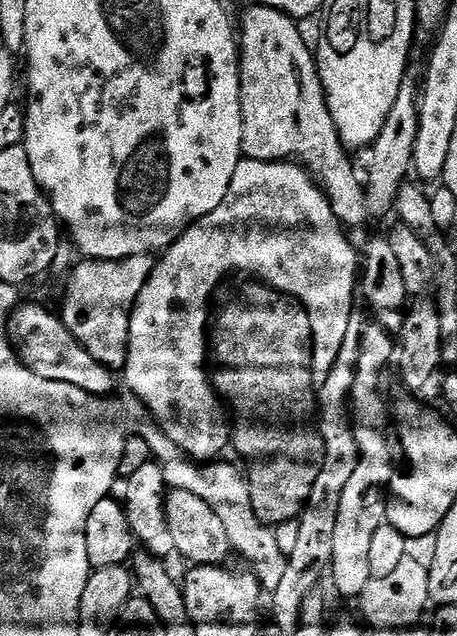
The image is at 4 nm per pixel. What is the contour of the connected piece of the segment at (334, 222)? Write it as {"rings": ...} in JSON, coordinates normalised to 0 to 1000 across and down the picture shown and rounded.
{"rings":[[[534,248],[521,258],[521,264],[512,264],[512,283],[503,283],[503,296],[495,302],[486,321],[477,321],[477,327],[468,327],[468,333],[460,333],[449,343],[438,344],[435,349],[422,349],[383,381],[374,382],[357,395],[354,404],[359,407],[352,409],[350,406],[339,414],[333,431],[319,440],[317,451],[311,453],[311,459],[291,481],[282,506],[282,553],[267,580],[267,590],[271,590],[274,604],[282,607],[280,613],[315,632],[361,681],[389,698],[389,704],[398,711],[411,714],[414,720],[433,728],[479,722],[488,715],[481,712],[488,711],[490,700],[497,703],[503,695],[503,676],[495,668],[495,651],[486,643],[484,627],[468,618],[457,583],[453,580],[446,583],[446,563],[451,569],[451,520],[460,513],[455,473],[462,472],[464,461],[473,456],[473,448],[505,425],[545,425],[551,429],[545,432],[558,434],[567,442],[597,450],[602,456],[615,456],[619,462],[632,462],[637,469],[650,469],[672,484],[678,497],[687,594],[694,602],[705,602],[713,597],[713,591],[722,591],[722,579],[731,579],[731,566],[740,566],[740,553],[748,549],[748,535],[757,530],[757,514],[766,511],[766,491],[775,486],[777,475],[770,473],[783,469],[783,393],[781,388],[779,393],[770,388],[768,377],[753,366],[757,366],[755,357],[731,340],[722,314],[709,307],[707,299],[691,291],[691,281],[663,261],[637,252],[626,255],[575,255],[554,248]]]}

